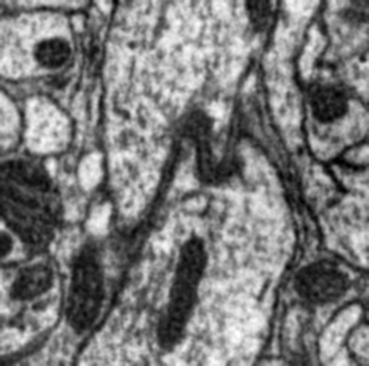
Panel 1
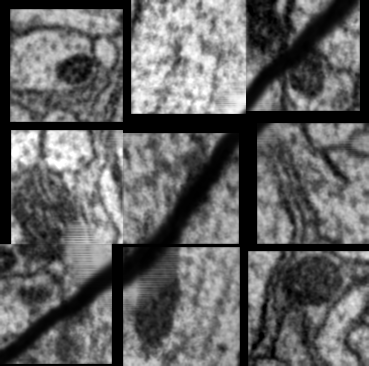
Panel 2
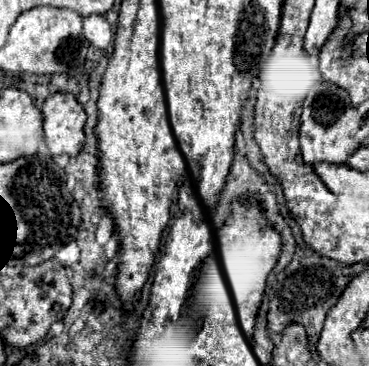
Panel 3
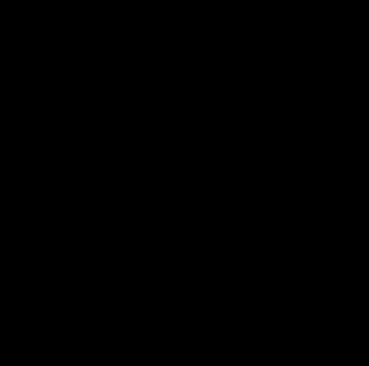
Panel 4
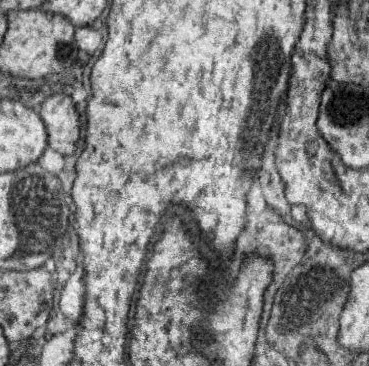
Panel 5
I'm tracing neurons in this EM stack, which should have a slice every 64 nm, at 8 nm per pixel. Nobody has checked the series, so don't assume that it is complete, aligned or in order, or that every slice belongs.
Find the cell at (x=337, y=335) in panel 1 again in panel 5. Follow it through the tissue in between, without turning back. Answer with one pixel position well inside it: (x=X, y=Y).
(x=360, y=321)

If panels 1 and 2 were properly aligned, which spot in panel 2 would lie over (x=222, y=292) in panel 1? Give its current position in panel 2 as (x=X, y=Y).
(x=202, y=280)

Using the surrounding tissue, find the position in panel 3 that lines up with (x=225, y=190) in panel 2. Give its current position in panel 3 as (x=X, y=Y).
(x=237, y=201)

